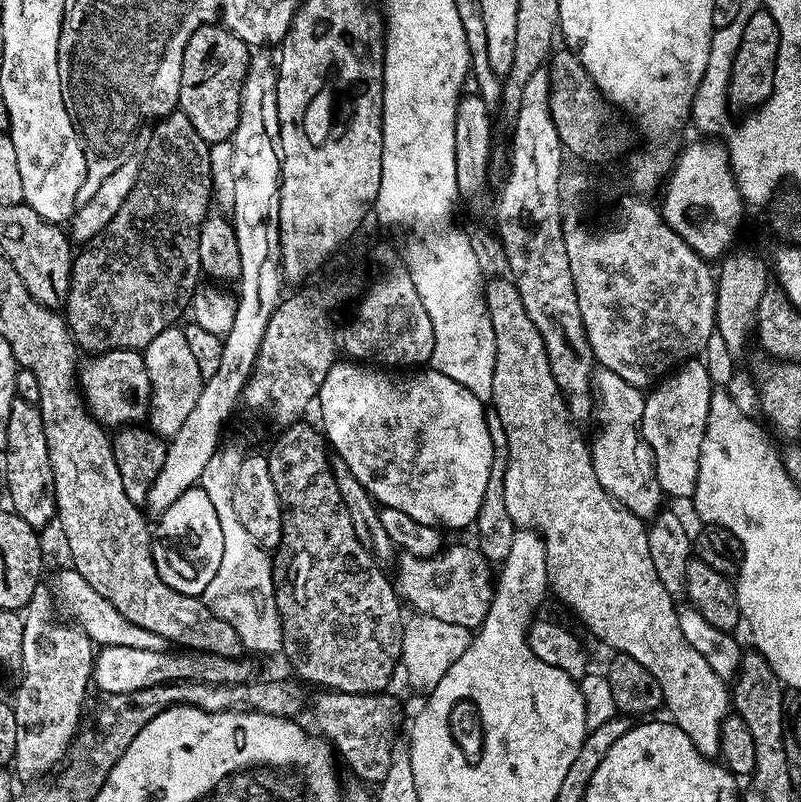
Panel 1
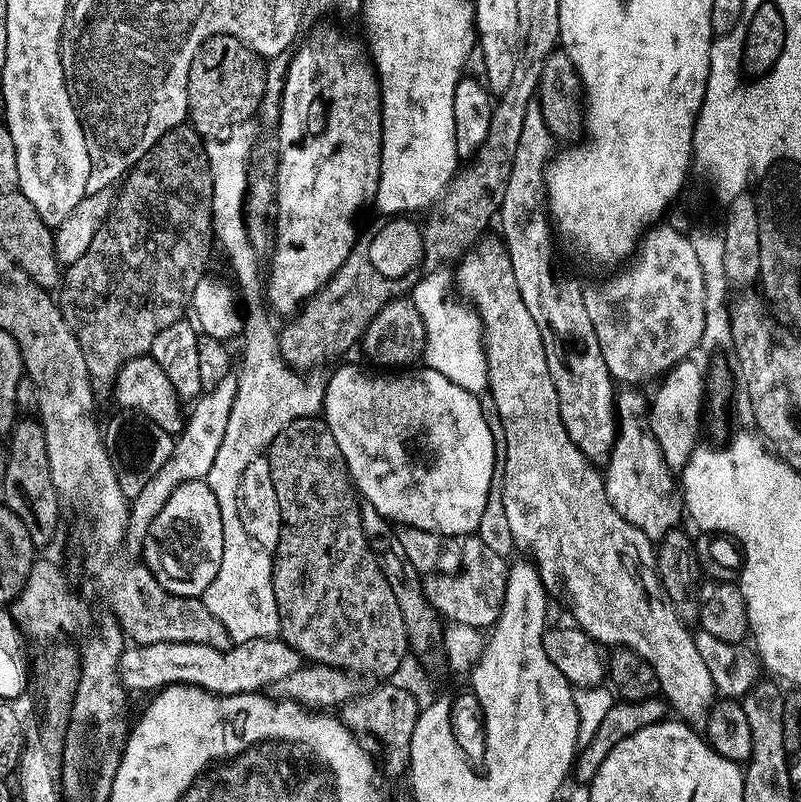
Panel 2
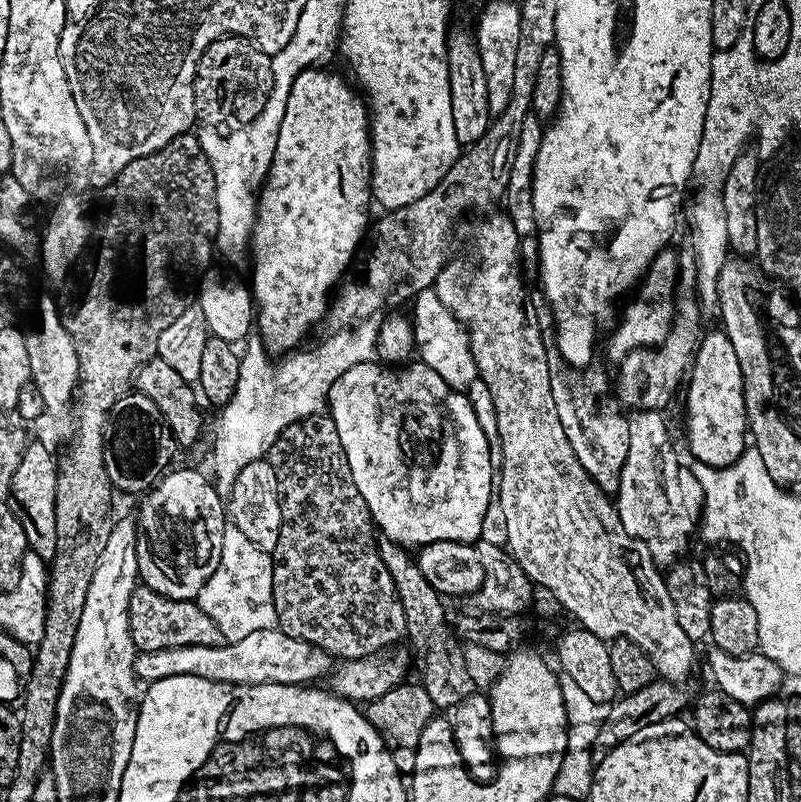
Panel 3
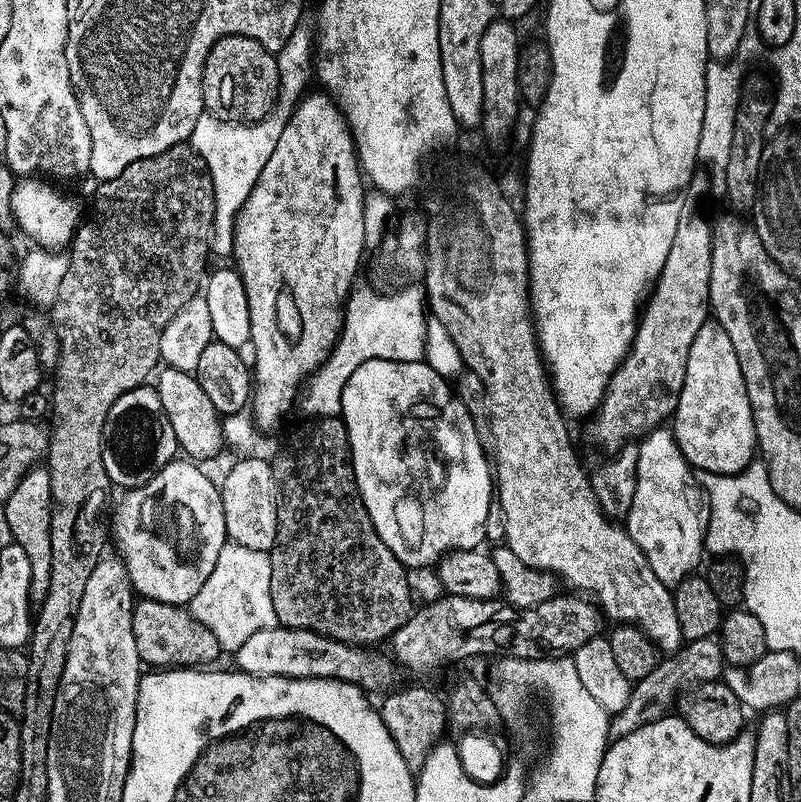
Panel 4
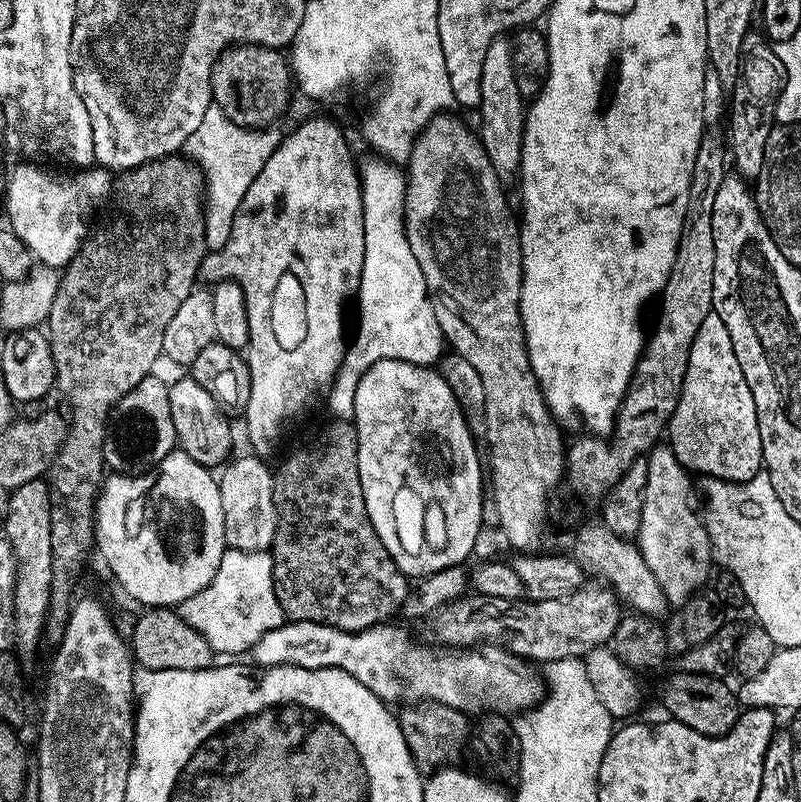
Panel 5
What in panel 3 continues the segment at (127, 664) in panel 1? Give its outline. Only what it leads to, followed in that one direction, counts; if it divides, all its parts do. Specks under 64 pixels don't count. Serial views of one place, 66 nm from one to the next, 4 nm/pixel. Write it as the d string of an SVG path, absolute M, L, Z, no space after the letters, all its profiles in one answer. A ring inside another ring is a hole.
M279 626L254 630L247 638L218 646L174 646L140 652L134 662L137 681L151 682L175 676L210 678L223 684L298 684L307 685L326 661L325 653L302 638L286 634Z

